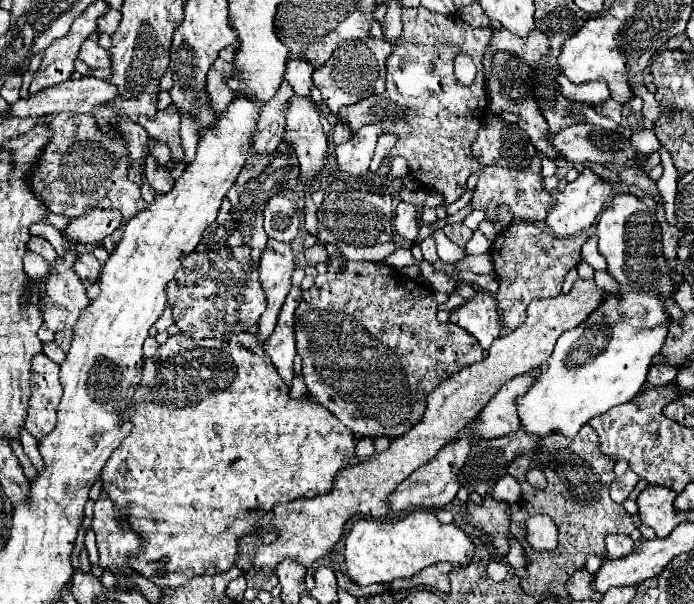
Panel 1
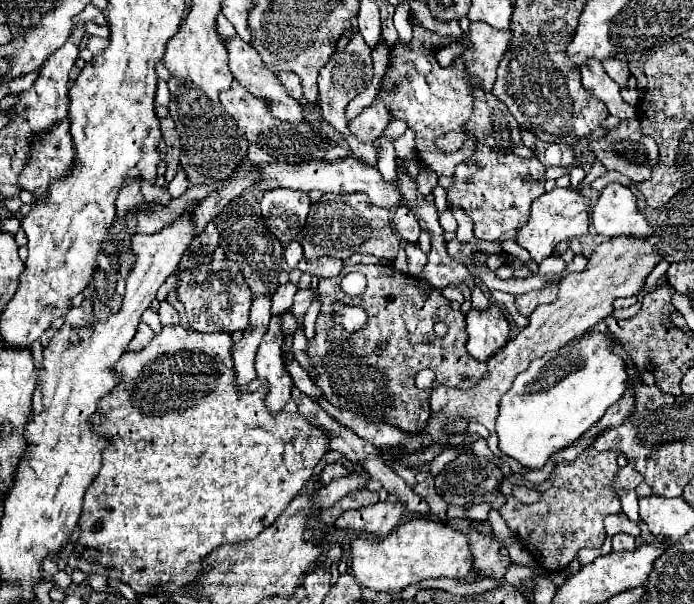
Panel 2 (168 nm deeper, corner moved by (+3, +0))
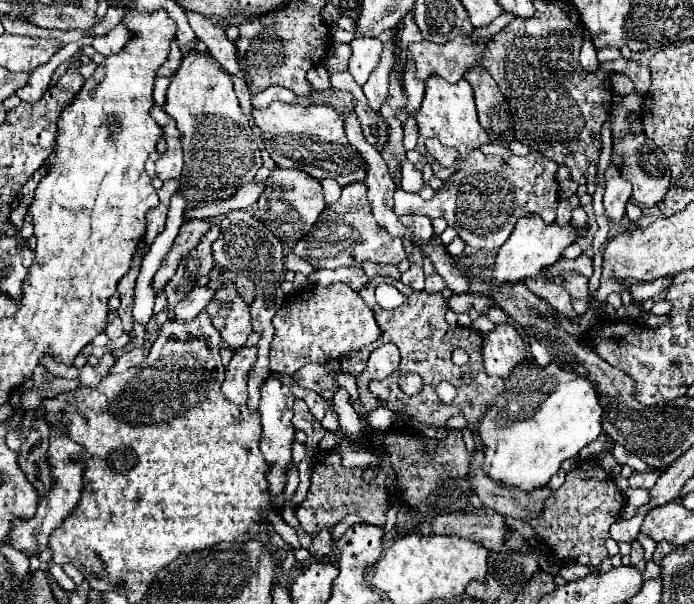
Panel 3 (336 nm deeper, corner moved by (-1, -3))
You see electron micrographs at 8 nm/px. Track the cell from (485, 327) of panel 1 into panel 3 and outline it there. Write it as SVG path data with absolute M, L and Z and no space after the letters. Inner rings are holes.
M497 324L495 330L483 336L483 364L487 374L507 378L511 370L525 358L527 348L511 324Z

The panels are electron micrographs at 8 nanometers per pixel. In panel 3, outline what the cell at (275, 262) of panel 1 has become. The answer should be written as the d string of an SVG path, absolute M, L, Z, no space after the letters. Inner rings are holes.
M241 346L235 350L229 366L225 368L225 382L221 392L233 404L247 402L247 376L257 360L257 346Z

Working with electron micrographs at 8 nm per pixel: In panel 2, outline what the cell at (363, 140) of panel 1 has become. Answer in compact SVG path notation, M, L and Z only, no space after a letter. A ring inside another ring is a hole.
M375 99L369 107L365 107L357 117L349 121L353 135L363 141L375 141L385 131L387 125L389 125L389 111L387 105L379 99Z

